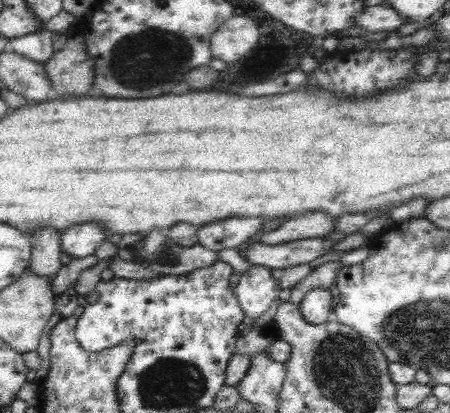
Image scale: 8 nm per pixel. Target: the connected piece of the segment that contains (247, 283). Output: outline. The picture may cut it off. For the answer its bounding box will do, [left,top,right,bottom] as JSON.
[234,265,277,320]

